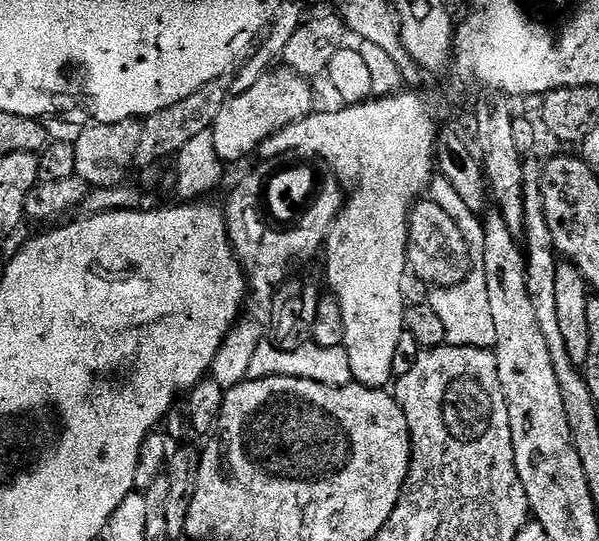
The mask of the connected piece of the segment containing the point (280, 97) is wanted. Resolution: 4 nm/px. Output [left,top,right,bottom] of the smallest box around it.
[210,67,316,163]

